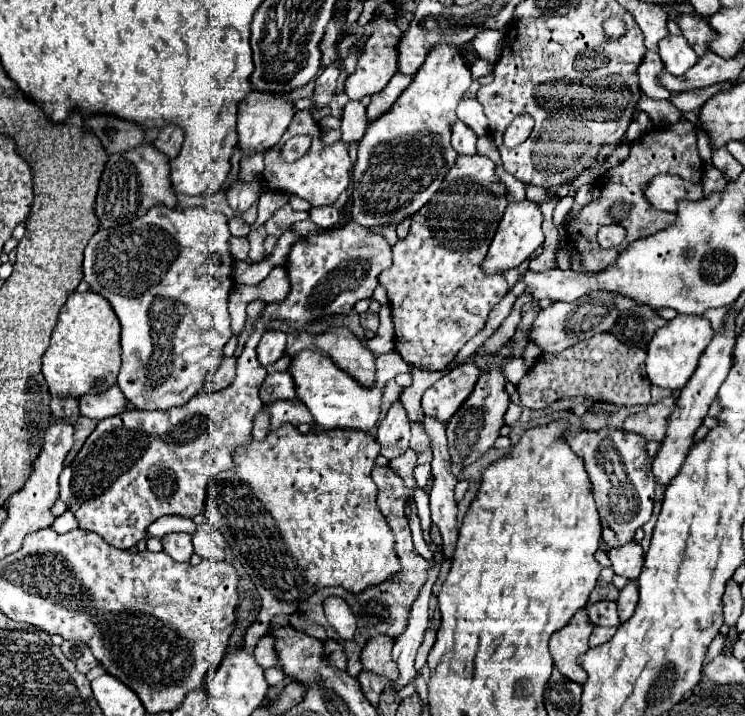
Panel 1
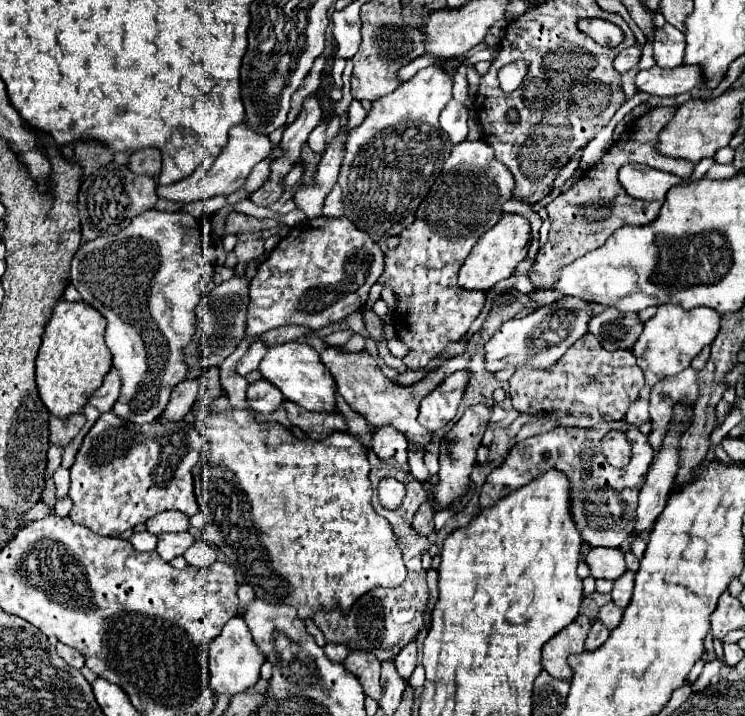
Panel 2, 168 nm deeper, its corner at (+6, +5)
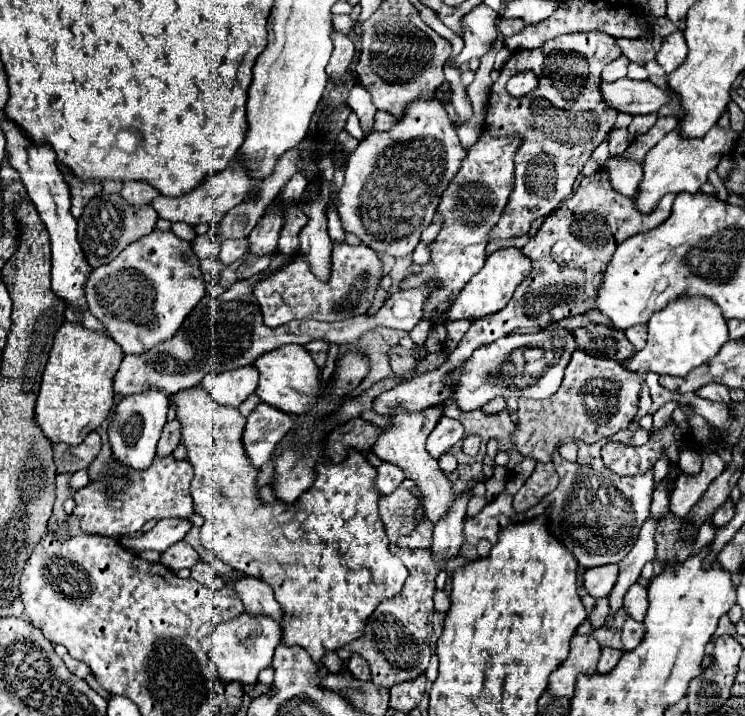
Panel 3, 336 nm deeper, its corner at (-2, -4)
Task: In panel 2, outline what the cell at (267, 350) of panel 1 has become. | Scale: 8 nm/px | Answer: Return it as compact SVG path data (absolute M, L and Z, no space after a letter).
M255 341L255 343L249 347L249 351L241 357L241 361L235 365L235 373L245 377L247 373L255 371L255 369L259 367L259 361L263 359L265 353L267 353L267 345L261 343L261 341Z

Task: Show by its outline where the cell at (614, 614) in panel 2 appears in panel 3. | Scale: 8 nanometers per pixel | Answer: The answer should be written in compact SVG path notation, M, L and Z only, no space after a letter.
M627 618L623 628L621 628L621 642L623 642L623 648L625 650L633 650L637 648L637 644L643 640L643 624L633 620L633 618Z

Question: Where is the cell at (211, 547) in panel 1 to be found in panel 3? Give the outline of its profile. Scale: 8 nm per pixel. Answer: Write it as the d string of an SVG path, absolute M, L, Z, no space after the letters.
M197 560L197 564L191 568L191 578L213 590L219 590L225 586L223 578L205 560Z

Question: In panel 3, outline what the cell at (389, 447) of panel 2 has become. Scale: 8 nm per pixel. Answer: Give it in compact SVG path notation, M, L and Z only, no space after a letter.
M381 462L381 466L377 468L377 488L379 492L393 492L393 488L397 488L403 480L405 480L405 472L403 468L399 468L397 464L391 462Z

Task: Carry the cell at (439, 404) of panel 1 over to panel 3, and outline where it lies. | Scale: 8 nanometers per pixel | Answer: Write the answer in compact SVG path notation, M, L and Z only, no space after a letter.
M441 416L441 420L437 422L437 426L433 428L433 432L427 436L427 450L439 458L441 454L445 454L451 446L455 446L459 440L463 438L463 424L459 420Z

